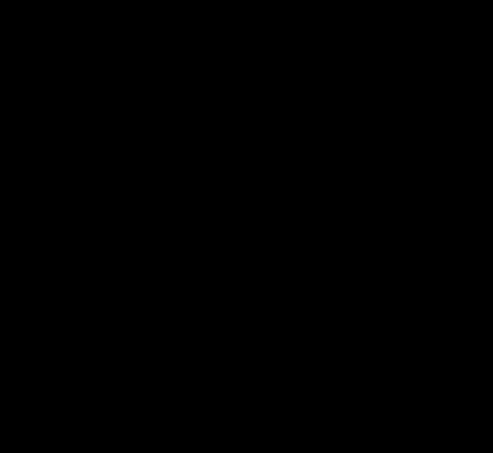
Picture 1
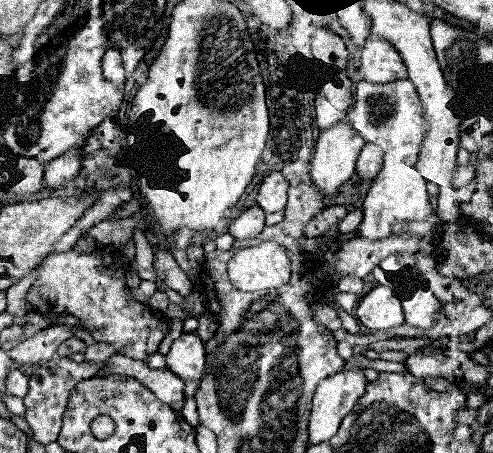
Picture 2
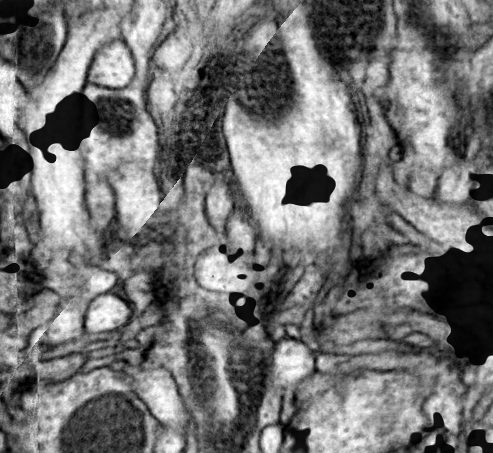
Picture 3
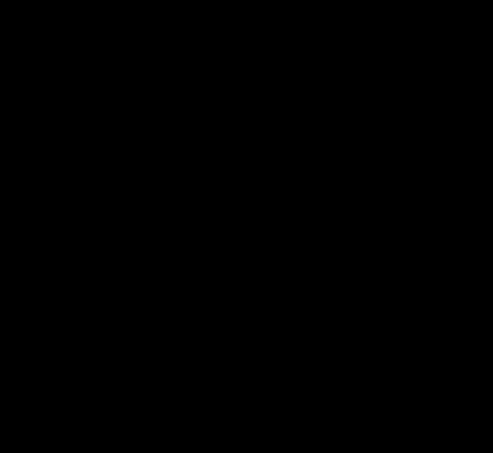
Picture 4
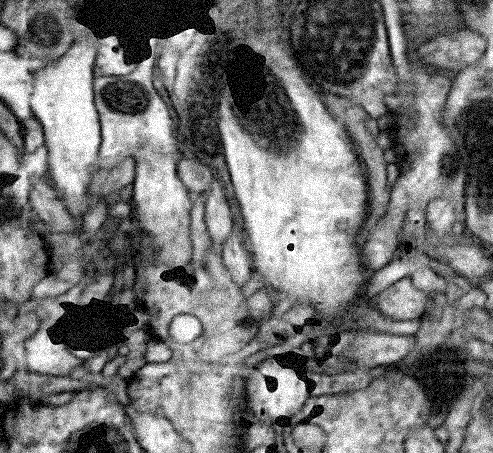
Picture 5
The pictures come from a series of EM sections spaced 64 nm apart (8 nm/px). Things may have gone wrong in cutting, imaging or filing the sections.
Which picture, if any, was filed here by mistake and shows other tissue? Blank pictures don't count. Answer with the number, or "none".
none

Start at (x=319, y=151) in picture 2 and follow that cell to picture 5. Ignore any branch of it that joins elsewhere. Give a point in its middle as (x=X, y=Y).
(x=163, y=201)

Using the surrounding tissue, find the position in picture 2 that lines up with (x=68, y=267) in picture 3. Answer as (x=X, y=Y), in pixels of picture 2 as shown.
(x=399, y=228)

